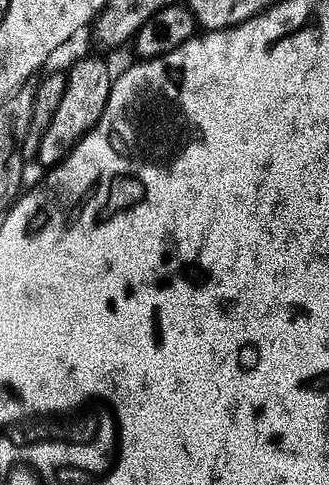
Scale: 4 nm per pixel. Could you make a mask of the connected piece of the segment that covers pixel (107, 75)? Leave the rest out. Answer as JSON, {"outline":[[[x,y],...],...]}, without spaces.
{"outline":[[[86,58],[76,63],[67,73],[67,77],[64,99],[50,128],[44,134],[36,161],[38,166],[42,165],[46,170],[57,168],[68,157],[69,151],[101,122],[114,81],[114,74],[111,74],[109,66],[98,58]]]}

